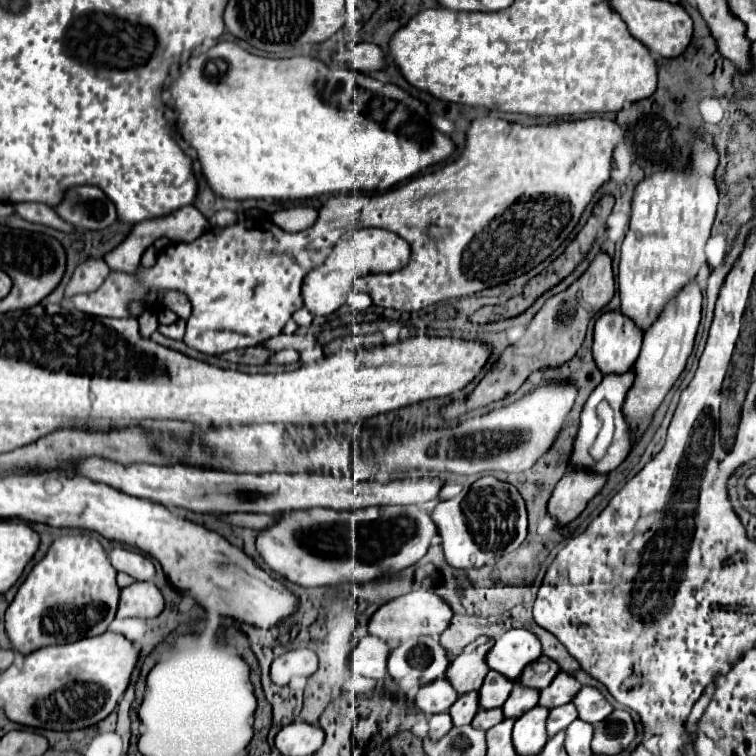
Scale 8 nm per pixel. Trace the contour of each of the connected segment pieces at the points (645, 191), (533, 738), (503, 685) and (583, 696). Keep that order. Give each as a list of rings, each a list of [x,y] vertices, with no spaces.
[[[710,137],[698,139],[694,147],[696,159],[688,173],[656,173],[638,183],[634,191],[630,229],[622,243],[618,293],[622,315],[634,321],[640,331],[648,331],[660,311],[664,311],[706,265],[704,249],[718,207],[718,191],[714,183],[718,155]]]
[[[536,705],[516,721],[512,739],[518,755],[538,755],[544,749],[548,741],[546,733],[548,713],[550,713],[548,707]]]
[[[490,671],[480,689],[480,707],[484,707],[484,709],[502,707],[508,699],[512,687],[514,687],[514,683],[510,679],[504,679],[504,675]]]
[[[582,687],[572,703],[578,709],[578,717],[592,725],[604,721],[614,711],[614,707],[606,701],[606,697],[596,687]]]

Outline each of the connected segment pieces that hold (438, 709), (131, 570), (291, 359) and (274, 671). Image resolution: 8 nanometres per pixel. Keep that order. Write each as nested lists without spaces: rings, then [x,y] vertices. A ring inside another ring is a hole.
[[[440,677],[420,687],[416,695],[416,705],[424,713],[444,713],[454,705],[456,699],[458,699],[458,693],[454,691],[454,687],[448,683],[446,677]]]
[[[116,545],[110,551],[110,563],[116,571],[124,571],[130,577],[134,577],[136,581],[152,581],[154,579],[154,563],[150,557],[126,549],[122,545]]]
[[[284,349],[284,351],[276,353],[276,355],[272,355],[272,357],[268,359],[268,363],[274,363],[274,365],[292,365],[292,363],[296,363],[298,359],[300,359],[298,351],[294,351],[294,349]]]
[[[294,649],[272,661],[270,679],[272,683],[284,687],[292,677],[310,677],[318,669],[318,657],[310,649]]]

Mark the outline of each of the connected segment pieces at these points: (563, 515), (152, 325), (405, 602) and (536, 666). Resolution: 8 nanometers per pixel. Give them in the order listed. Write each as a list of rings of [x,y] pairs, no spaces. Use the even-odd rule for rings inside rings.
[[[566,471],[548,501],[548,515],[556,519],[560,527],[566,527],[586,509],[588,501],[602,489],[604,483],[606,475],[588,475],[588,471]]]
[[[146,309],[142,315],[140,315],[140,335],[142,337],[150,337],[156,329],[158,329],[158,317],[154,311]]]
[[[412,591],[412,593],[406,593],[402,597],[396,597],[392,601],[388,601],[386,605],[382,605],[370,619],[368,623],[368,631],[370,635],[376,635],[384,641],[390,641],[390,639],[408,639],[408,637],[414,637],[414,635],[440,635],[448,625],[450,625],[450,619],[452,619],[452,609],[450,605],[440,599],[436,593],[432,591]]]
[[[540,657],[536,663],[532,663],[532,667],[528,667],[528,671],[524,671],[524,675],[520,677],[520,685],[542,691],[552,683],[552,679],[556,677],[558,671],[560,671],[560,667],[556,661],[552,661],[550,657],[546,657],[546,661],[544,661]]]

